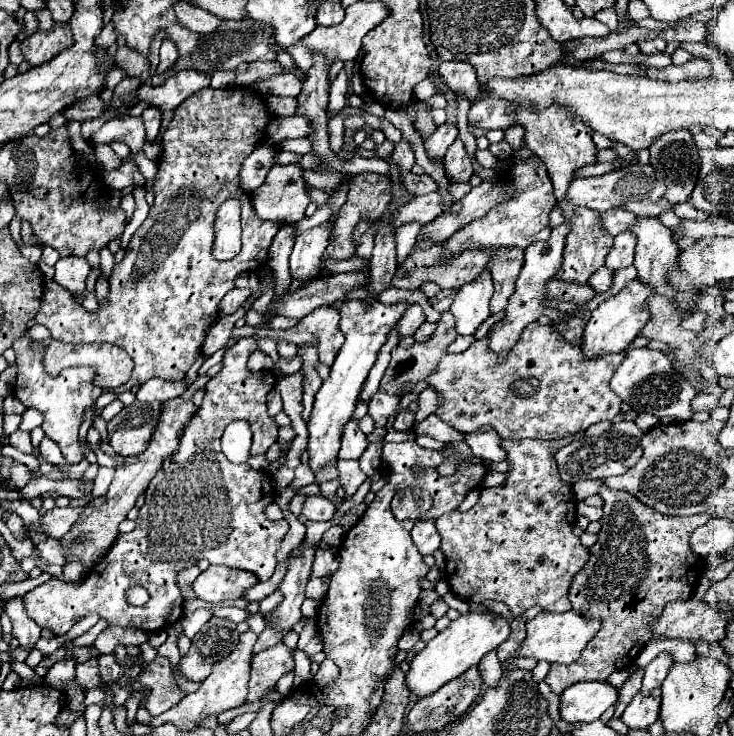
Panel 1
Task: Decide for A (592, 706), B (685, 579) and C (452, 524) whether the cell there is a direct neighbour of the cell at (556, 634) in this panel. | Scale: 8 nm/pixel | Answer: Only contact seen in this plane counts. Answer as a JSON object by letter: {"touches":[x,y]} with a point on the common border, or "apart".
{"A":"apart","B":{"touches":[587,642]},"C":{"touches":[557,612]}}

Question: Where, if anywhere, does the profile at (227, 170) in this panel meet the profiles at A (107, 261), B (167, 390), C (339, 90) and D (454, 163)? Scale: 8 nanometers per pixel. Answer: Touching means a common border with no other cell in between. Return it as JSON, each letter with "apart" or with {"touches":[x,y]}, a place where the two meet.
{"A":{"touches":[112,272]},"B":{"touches":[161,378]},"C":"apart","D":"apart"}

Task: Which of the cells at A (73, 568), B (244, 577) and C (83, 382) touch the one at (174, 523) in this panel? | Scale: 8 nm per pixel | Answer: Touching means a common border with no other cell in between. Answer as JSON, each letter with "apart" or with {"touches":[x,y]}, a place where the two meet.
{"A":{"touches":[76,581]},"B":{"touches":[237,568]},"C":"apart"}

